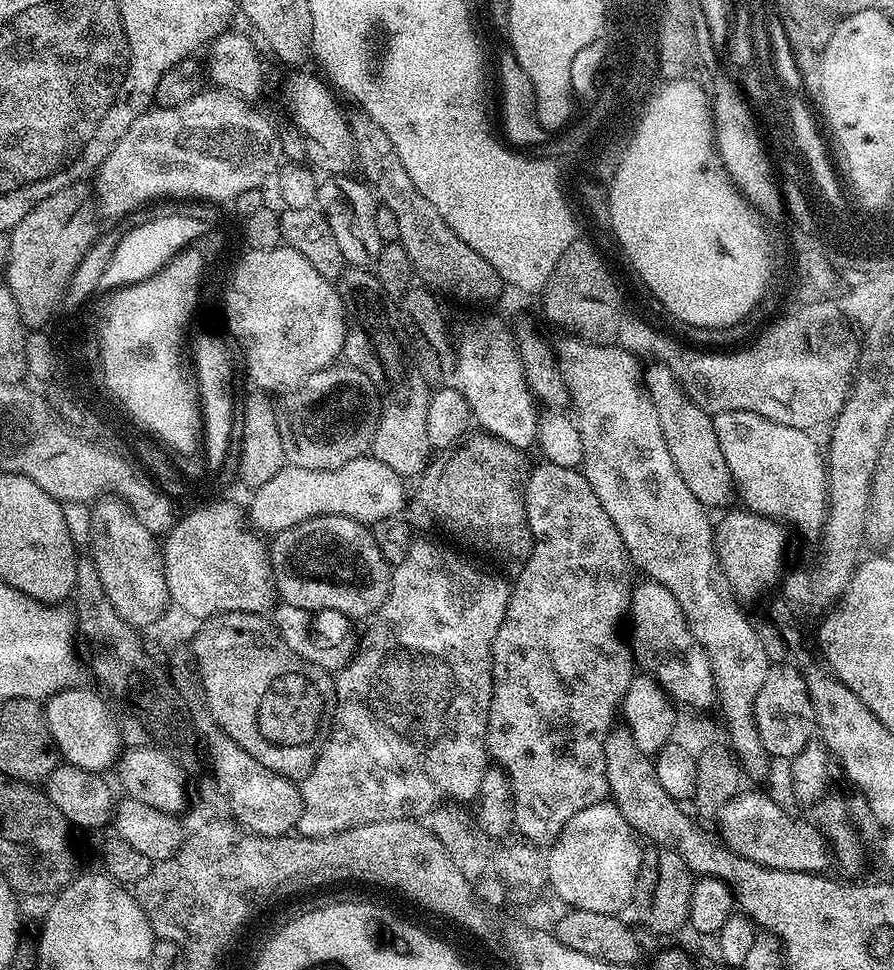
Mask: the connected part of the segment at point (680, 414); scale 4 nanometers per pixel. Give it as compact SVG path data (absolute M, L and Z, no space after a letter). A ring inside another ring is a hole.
M671 367L666 369L664 386L666 388L647 388L654 402L654 410L658 410L658 422L662 422L662 434L666 438L666 446L670 450L670 458L674 458L674 466L678 466L678 474L682 474L682 482L690 486L690 494L698 498L709 510L720 508L734 500L734 485L730 466L726 466L726 458L722 458L722 446L718 446L718 434L714 430L712 416L699 408L688 395L685 385L677 377Z

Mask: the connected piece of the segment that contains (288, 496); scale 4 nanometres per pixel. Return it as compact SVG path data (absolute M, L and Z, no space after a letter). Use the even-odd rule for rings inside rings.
M371 454L362 458L354 458L354 462L346 462L346 466L338 466L334 470L306 470L285 466L282 470L278 470L278 474L274 474L274 478L270 478L270 482L255 485L253 492L256 493L253 494L252 501L248 504L248 512L246 508L246 516L251 527L260 534L285 532L302 522L319 516L345 516L356 520L359 524L371 526L382 518L397 515L403 504L405 507L404 484L405 481L401 476L394 474L394 470L386 466L386 462L378 462Z

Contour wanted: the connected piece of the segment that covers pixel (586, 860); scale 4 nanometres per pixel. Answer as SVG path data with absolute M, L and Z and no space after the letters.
M605 802L586 806L586 810L578 810L570 822L562 830L562 834L552 841L547 849L548 857L548 883L551 891L556 891L560 900L568 903L569 909L581 908L582 910L594 910L598 914L620 914L623 908L633 903L636 890L636 875L640 869L640 857L642 855L641 841L638 839L632 827L622 818L622 814L615 804Z

